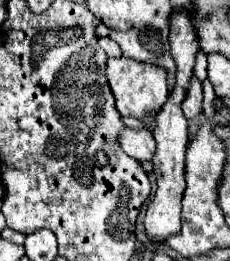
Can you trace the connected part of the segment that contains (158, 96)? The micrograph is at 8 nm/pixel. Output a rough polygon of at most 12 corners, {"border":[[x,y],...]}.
{"border":[[109,58],[107,78],[123,118],[157,114],[167,72]]}

